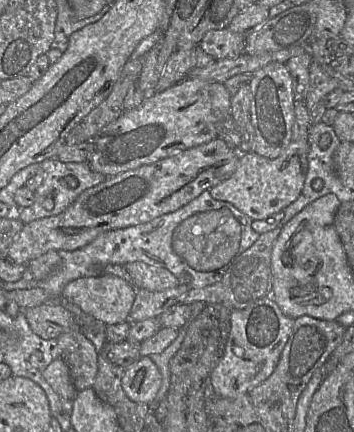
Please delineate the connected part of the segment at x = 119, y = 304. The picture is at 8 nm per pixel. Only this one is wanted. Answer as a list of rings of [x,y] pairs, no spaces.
[[[113,275],[80,277],[69,282],[62,290],[61,296],[77,305],[105,325],[123,323],[129,320],[131,308],[137,295],[137,288],[129,281]]]

